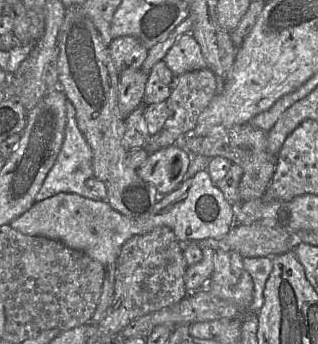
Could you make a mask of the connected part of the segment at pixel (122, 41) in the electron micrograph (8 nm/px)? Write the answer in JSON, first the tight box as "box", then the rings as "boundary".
{"box":[108,36,149,74],"boundary":[[[133,36],[114,38],[108,50],[119,74],[129,68],[142,68],[149,51]]]}

